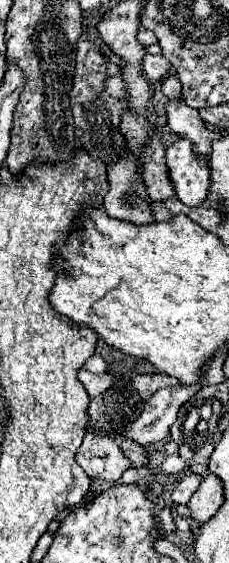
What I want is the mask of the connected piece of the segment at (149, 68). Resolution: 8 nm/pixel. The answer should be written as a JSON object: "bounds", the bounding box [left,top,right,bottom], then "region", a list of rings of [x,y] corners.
{"bounds":[143,55,171,83],"region":[[[147,55],[147,57],[143,59],[145,77],[147,77],[151,83],[165,79],[165,75],[169,73],[169,69],[171,69],[171,63],[169,63],[163,55]]]}

